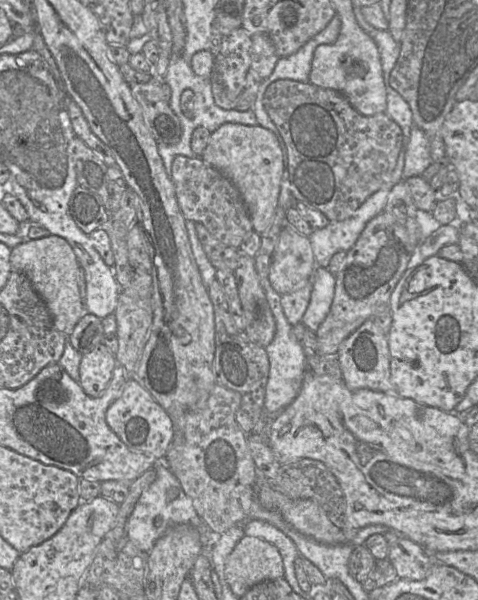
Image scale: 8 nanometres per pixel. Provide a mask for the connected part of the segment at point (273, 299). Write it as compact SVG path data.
M269 278L260 280L264 288L266 298L272 310L276 322L276 333L271 343L265 347L267 352L270 370L266 384L264 409L268 415L276 415L287 407L295 399L300 391L304 373L307 370L307 358L304 347L296 340L292 332L292 325L288 322L282 305L281 296L272 287Z

